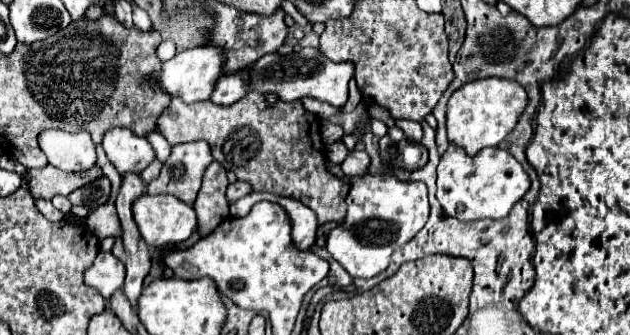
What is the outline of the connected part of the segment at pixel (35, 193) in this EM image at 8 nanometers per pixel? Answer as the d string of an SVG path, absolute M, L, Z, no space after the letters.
M47 164L45 168L39 170L29 170L27 176L23 178L23 184L29 188L33 198L43 198L43 200L51 200L55 194L67 196L73 190L97 180L101 176L101 170L97 166L93 166L91 170L85 172L61 172L59 168Z

